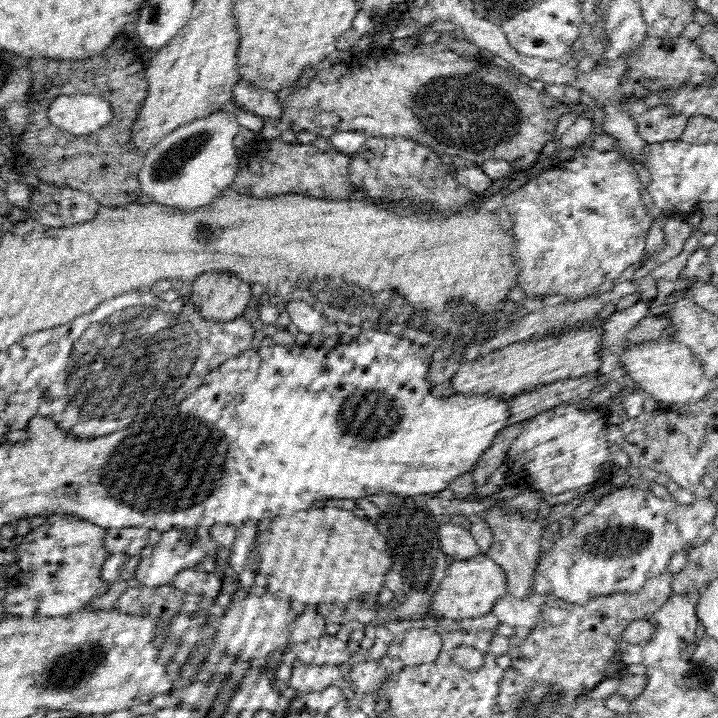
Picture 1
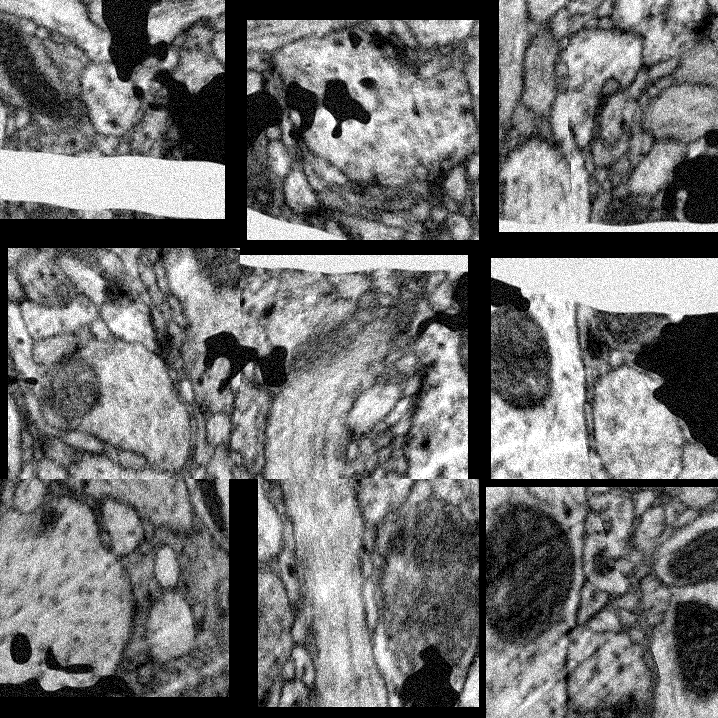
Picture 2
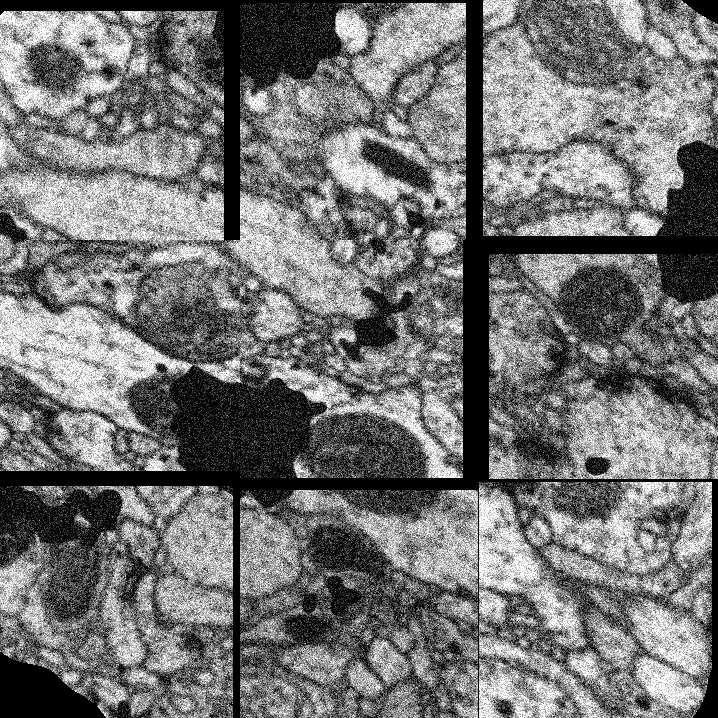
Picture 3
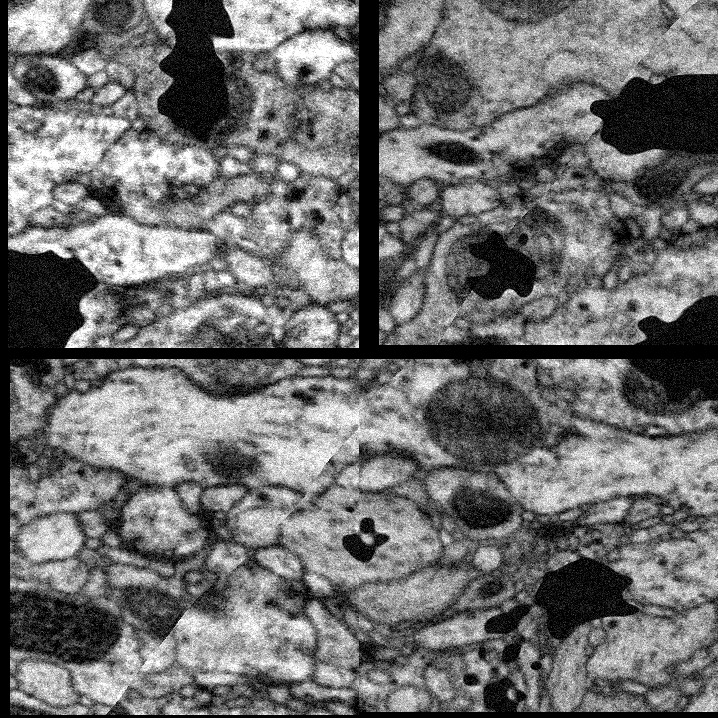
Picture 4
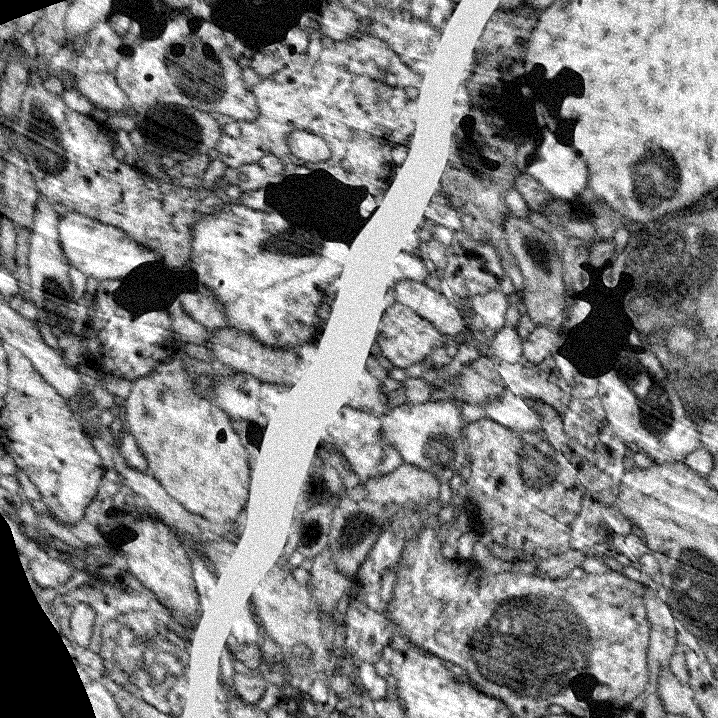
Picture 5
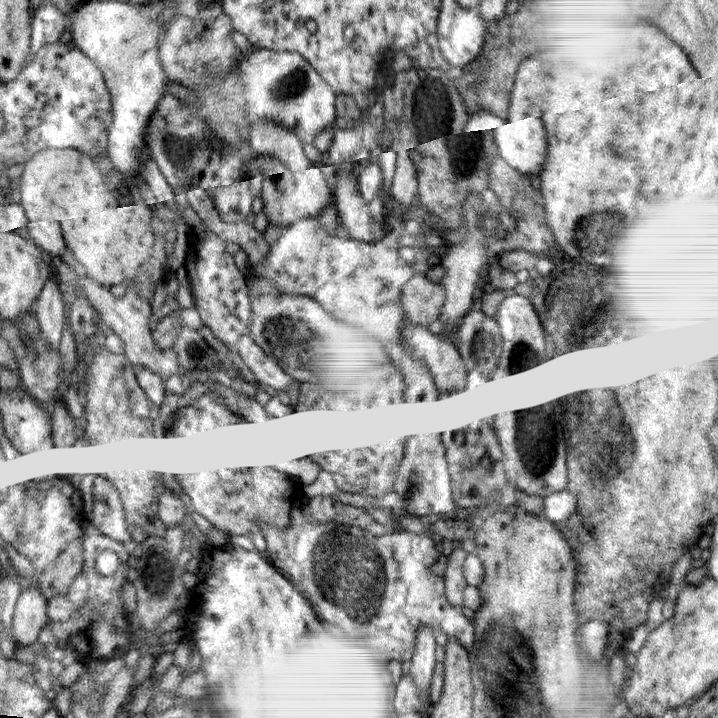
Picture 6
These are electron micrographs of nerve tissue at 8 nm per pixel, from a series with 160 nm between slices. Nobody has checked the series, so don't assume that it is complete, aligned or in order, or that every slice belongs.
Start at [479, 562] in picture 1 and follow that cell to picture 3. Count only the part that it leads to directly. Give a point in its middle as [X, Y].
[325, 663]

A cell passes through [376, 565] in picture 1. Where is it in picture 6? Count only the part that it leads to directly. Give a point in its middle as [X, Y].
[105, 221]

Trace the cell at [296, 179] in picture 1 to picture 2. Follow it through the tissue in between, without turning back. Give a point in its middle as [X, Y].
[248, 412]

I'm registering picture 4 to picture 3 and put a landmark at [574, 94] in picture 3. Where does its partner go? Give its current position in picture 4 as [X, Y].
[527, 33]

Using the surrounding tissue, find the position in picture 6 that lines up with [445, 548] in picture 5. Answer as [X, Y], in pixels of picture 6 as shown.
[267, 413]

